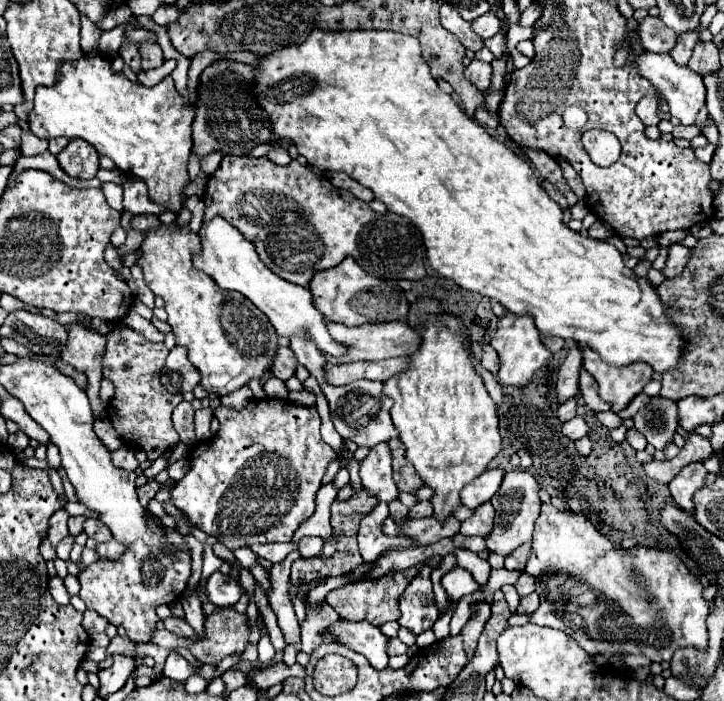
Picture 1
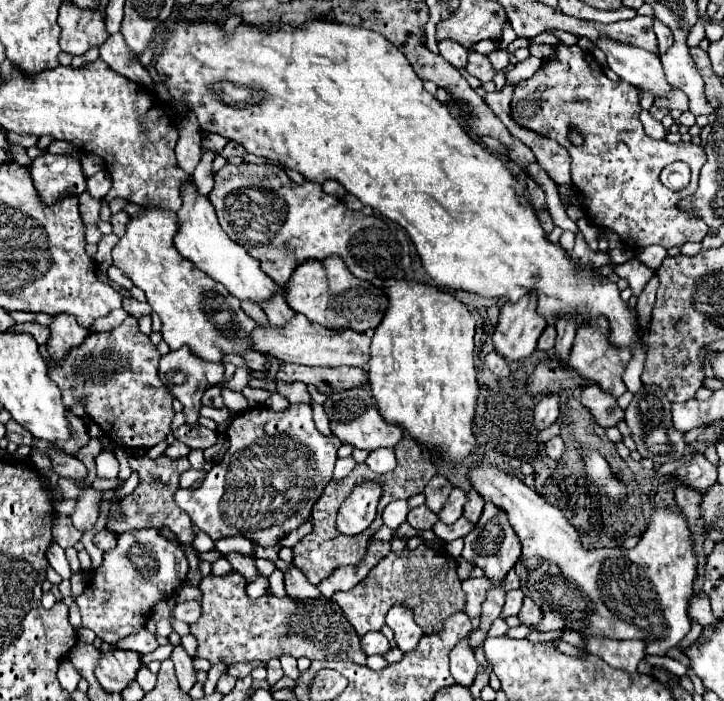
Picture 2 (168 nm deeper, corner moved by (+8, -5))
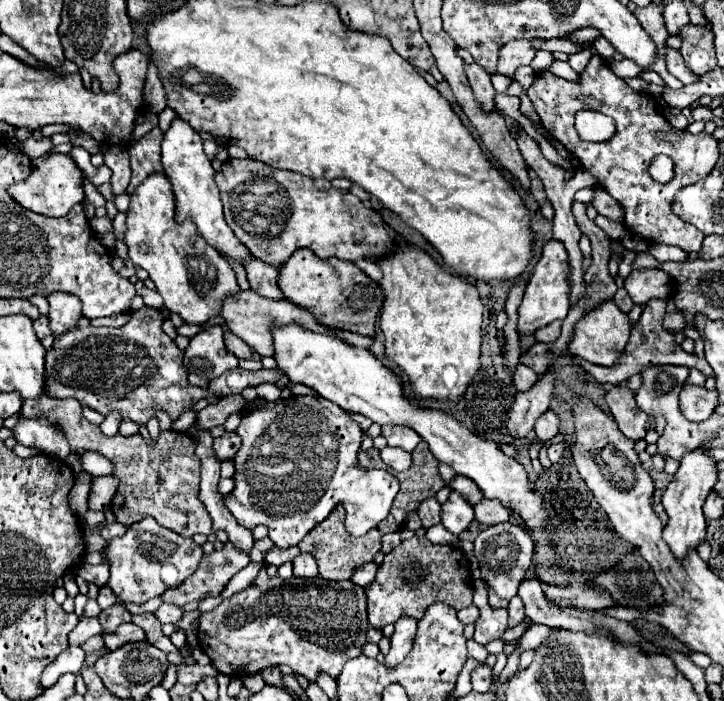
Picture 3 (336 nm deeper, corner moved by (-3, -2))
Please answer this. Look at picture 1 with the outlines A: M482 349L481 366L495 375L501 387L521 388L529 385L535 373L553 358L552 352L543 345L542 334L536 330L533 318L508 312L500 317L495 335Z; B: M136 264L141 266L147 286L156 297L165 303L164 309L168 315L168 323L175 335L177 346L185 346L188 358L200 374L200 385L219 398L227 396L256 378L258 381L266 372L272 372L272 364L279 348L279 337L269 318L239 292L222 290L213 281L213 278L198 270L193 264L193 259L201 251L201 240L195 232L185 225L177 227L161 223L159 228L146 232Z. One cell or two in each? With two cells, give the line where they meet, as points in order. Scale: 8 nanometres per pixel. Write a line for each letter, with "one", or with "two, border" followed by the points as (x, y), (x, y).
A: two, border (490, 343), (496, 352), (498, 362), (494, 374)
B: one

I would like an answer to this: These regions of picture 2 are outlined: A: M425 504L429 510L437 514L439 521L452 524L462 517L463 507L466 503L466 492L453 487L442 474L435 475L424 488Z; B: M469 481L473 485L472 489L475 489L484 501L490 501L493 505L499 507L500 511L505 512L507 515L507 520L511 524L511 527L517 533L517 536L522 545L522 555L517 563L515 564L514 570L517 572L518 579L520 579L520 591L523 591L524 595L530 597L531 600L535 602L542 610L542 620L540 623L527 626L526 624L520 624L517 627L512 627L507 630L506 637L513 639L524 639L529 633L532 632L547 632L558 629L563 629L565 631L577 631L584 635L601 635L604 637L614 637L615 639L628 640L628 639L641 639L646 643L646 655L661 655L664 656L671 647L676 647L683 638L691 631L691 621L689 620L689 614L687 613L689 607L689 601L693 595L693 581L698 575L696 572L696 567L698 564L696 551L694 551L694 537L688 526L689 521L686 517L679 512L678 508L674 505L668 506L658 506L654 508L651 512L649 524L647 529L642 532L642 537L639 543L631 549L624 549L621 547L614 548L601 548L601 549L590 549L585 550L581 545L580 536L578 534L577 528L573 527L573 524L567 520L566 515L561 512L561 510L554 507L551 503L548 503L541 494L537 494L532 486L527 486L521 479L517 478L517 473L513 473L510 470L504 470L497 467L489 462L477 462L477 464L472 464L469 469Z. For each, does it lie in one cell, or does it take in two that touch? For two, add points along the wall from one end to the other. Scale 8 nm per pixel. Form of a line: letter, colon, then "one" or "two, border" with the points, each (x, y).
A: two, border (454, 487), (448, 494), (438, 514)
B: one

